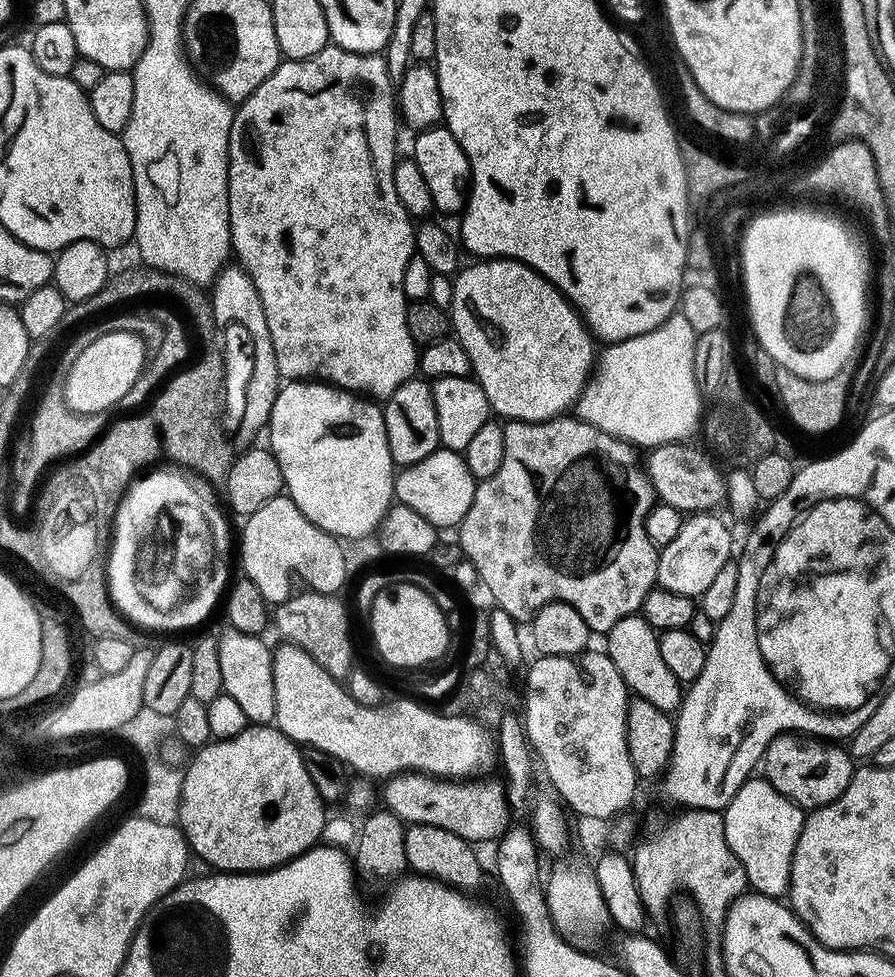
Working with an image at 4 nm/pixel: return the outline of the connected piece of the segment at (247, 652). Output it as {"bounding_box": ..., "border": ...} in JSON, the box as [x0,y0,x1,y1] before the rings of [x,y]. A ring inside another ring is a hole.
{"bounding_box":[218,628,276,724],"border":[[[228,628],[218,636],[218,663],[222,666],[223,693],[234,698],[242,706],[248,724],[272,724],[276,718],[274,706],[274,666],[272,665],[273,649],[268,648],[267,639],[242,634],[238,630]]]}

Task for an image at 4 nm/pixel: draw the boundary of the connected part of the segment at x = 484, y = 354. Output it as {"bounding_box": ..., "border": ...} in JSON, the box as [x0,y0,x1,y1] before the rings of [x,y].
{"bounding_box":[450,258,598,422],"border":[[[480,258],[472,263],[476,264],[470,265],[469,268],[467,266],[461,267],[455,273],[452,281],[454,298],[450,309],[450,328],[454,333],[454,339],[460,343],[462,350],[466,350],[466,354],[470,358],[472,363],[471,375],[482,386],[488,399],[489,409],[505,421],[542,422],[543,420],[552,420],[555,416],[565,415],[575,405],[576,399],[579,398],[581,390],[587,384],[588,377],[592,375],[592,369],[598,359],[598,348],[595,348],[597,345],[594,343],[594,337],[589,332],[587,324],[584,323],[571,300],[567,296],[563,296],[560,290],[555,288],[545,276],[538,274],[530,266],[517,260],[505,260],[503,258]]]}

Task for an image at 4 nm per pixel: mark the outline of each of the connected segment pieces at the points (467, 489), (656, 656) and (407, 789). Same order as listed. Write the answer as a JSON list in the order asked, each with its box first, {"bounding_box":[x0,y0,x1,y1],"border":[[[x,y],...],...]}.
[{"bounding_box":[394,446,477,530],"border":[[[441,446],[426,458],[422,458],[422,462],[405,464],[395,473],[394,496],[399,503],[410,506],[410,510],[418,510],[418,514],[422,514],[422,518],[426,518],[426,522],[430,522],[437,530],[455,529],[464,521],[466,510],[470,510],[470,502],[474,502],[477,483],[470,474],[463,455]]]},{"bounding_box":[606,614,685,713],"border":[[[640,614],[627,616],[610,629],[606,640],[607,654],[614,666],[618,666],[618,674],[622,674],[629,693],[650,702],[650,706],[658,706],[658,710],[675,713],[684,699],[685,689],[680,680],[674,678],[672,671],[666,667],[666,662],[662,659],[662,649],[658,646],[660,638],[651,622]]]},{"bounding_box":[383,772,510,846],"border":[[[405,772],[391,777],[384,788],[383,807],[397,815],[405,825],[433,824],[450,830],[459,838],[480,846],[483,840],[499,841],[509,827],[510,807],[505,785],[499,780],[468,778],[457,782],[452,778],[425,776],[422,772]]]}]

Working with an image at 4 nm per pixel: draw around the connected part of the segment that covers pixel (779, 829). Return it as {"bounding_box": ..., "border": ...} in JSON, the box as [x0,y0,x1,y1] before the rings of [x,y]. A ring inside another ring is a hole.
{"bounding_box":[723,778,805,897],"border":[[[749,778],[736,791],[723,814],[726,842],[742,864],[751,891],[761,896],[783,897],[790,884],[794,846],[804,825],[805,809],[778,794],[768,780]]]}

